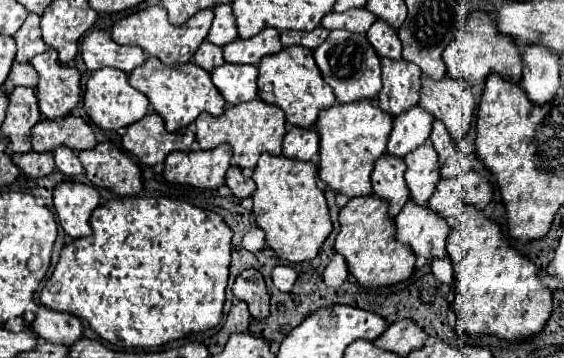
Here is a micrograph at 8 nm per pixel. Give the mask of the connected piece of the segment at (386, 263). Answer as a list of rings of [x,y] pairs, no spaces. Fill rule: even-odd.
[[[375,196],[351,198],[339,212],[339,234],[335,238],[335,252],[347,262],[355,280],[365,288],[387,288],[405,282],[415,268],[415,256],[409,246],[395,242],[395,226],[387,218],[387,202]]]

